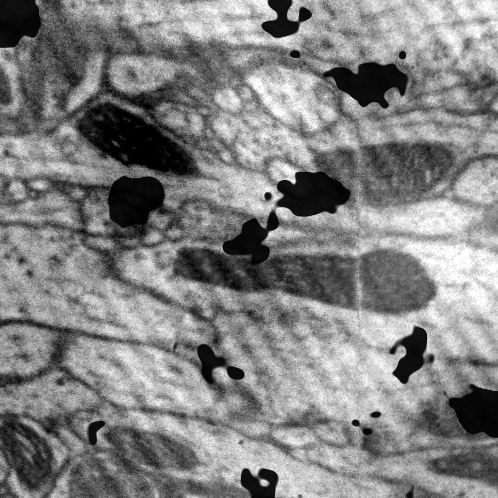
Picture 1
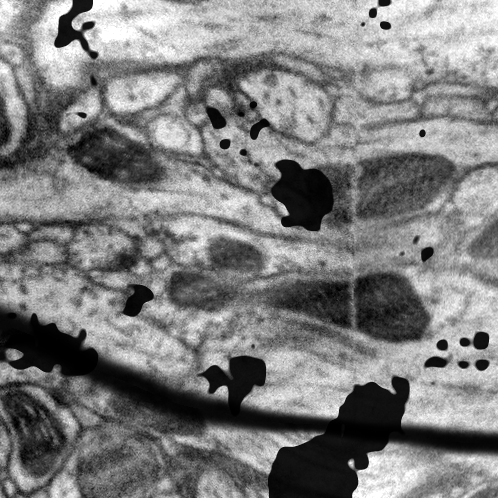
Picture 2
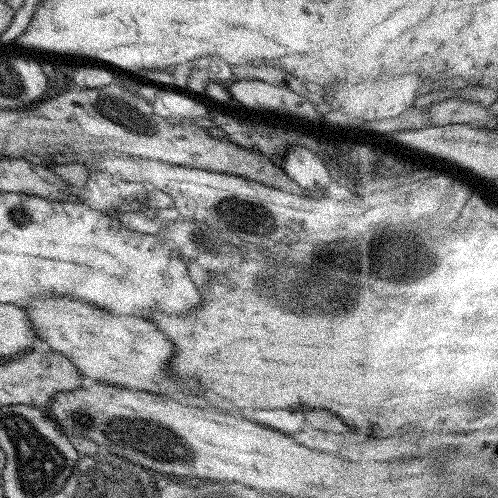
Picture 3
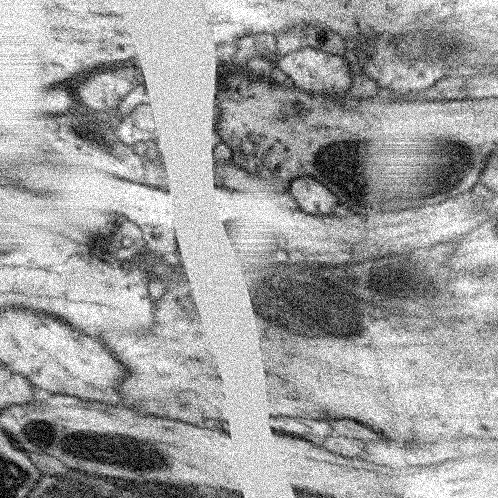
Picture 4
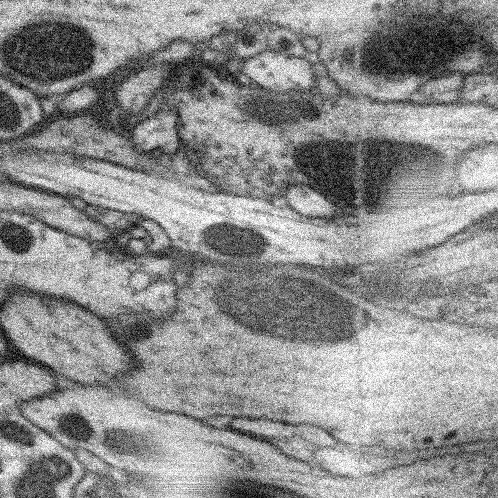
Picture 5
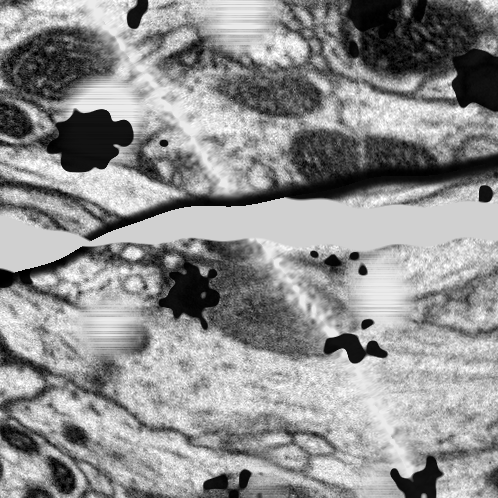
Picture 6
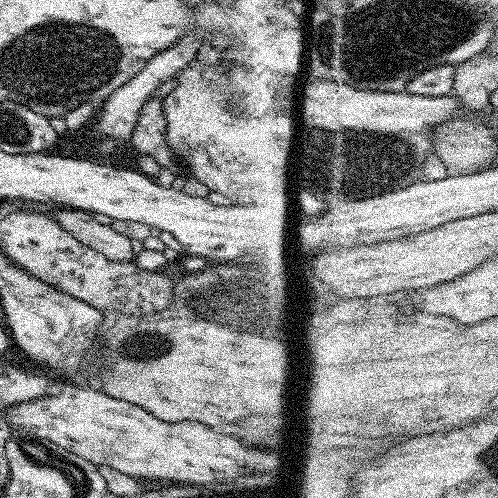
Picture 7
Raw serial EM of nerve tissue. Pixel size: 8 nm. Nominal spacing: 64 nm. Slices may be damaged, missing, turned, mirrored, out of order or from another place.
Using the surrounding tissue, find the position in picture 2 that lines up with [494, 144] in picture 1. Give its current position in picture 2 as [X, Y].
[492, 154]

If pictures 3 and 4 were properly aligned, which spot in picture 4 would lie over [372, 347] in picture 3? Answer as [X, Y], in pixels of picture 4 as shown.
[386, 364]

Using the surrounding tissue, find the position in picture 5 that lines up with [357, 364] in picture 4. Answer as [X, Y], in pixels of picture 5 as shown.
[339, 367]

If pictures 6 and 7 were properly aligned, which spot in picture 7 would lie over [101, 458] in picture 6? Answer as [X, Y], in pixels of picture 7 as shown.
[120, 458]

